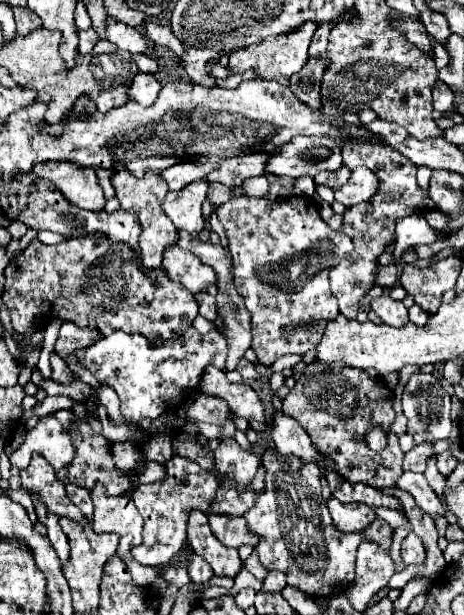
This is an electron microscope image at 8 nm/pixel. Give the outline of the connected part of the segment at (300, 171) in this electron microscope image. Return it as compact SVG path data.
M293 136L281 144L265 162L265 174L299 178L315 176L321 170L337 170L341 166L341 148L325 136Z

